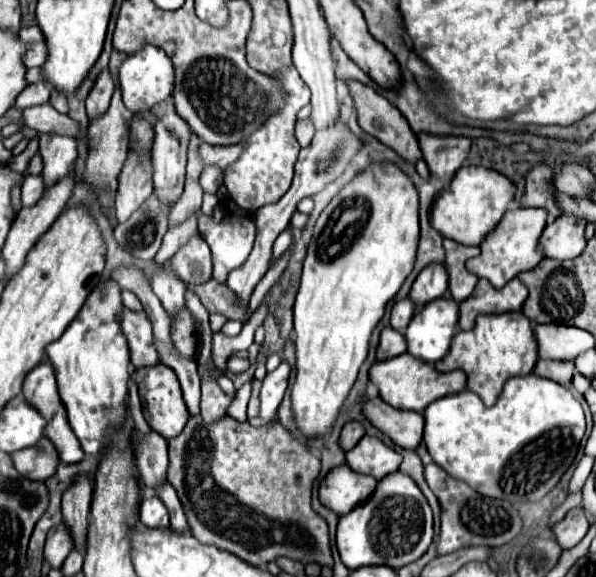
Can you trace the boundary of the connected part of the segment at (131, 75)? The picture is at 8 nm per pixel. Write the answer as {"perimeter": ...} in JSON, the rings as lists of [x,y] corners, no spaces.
{"perimeter":[[[144,47],[142,51],[130,55],[120,67],[120,89],[124,105],[134,111],[150,111],[156,103],[166,101],[174,89],[174,67],[168,55],[156,47]]]}

